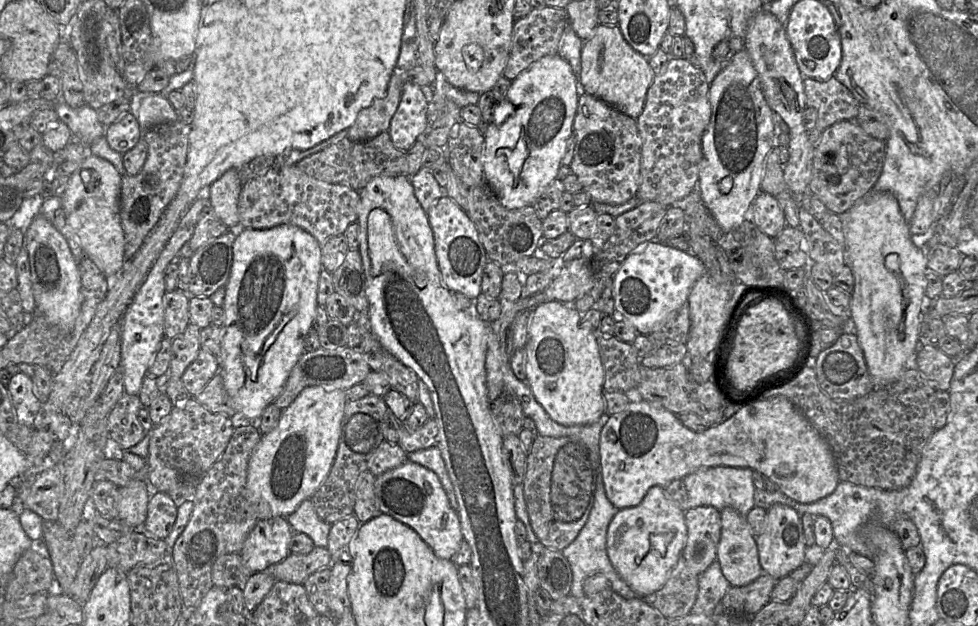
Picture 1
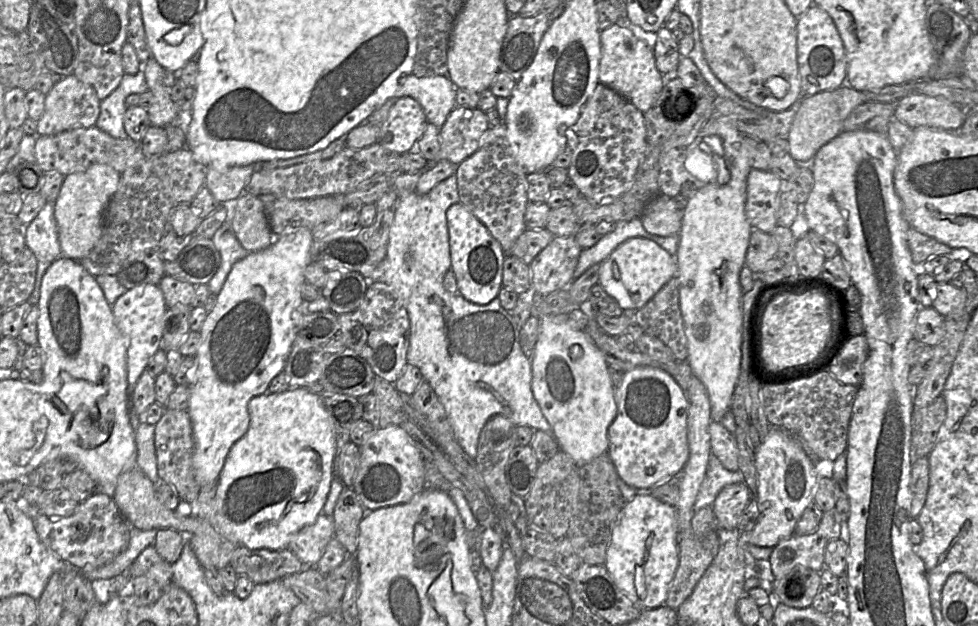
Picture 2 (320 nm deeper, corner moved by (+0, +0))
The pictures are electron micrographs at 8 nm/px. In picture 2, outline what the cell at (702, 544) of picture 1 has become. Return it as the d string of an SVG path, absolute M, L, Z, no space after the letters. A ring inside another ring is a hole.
M744 482L725 486L712 504L717 528L726 532L738 532L740 535L741 532L737 530L738 521L750 499L751 493Z

